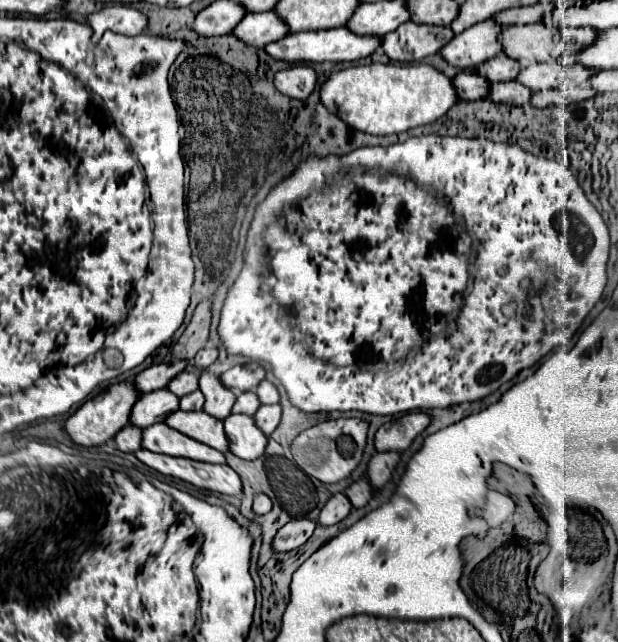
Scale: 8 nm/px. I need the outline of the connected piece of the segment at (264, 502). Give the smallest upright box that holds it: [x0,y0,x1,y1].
[252,495,272,515]

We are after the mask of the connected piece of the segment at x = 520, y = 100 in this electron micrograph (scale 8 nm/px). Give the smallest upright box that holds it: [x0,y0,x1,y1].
[488,81,528,105]

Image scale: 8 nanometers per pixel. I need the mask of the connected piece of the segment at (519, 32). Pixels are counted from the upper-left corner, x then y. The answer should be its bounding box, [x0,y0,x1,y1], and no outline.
[500,23,566,63]

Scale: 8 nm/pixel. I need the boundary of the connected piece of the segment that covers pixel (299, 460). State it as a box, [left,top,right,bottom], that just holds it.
[292,419,368,485]

